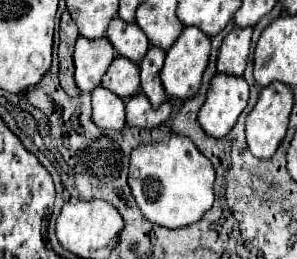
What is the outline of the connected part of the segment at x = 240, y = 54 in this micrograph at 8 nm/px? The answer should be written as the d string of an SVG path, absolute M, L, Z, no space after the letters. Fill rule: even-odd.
M234 27L222 41L220 53L218 53L218 71L228 73L228 75L242 75L246 69L248 53L250 53L250 37L252 29L240 29Z

